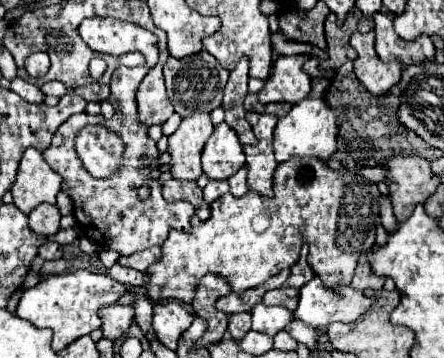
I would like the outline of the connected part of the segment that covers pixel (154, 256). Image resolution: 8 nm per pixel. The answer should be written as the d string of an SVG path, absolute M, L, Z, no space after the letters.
M152 246L152 248L148 248L148 250L134 252L134 254L130 254L130 256L120 256L120 258L118 258L118 264L120 264L120 266L134 268L134 270L138 270L138 272L146 272L148 266L150 266L152 262L156 262L160 256L162 256L160 246Z

